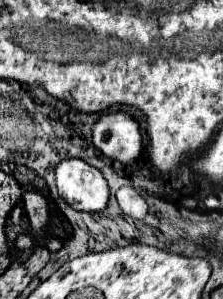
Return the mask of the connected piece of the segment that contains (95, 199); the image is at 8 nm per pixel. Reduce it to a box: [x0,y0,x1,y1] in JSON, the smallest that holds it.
[55,159,109,211]

